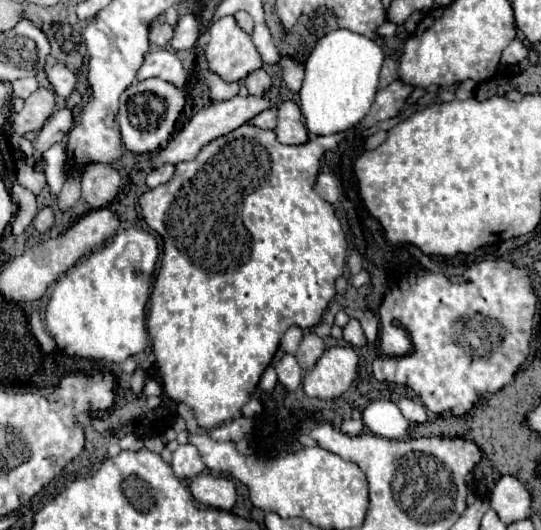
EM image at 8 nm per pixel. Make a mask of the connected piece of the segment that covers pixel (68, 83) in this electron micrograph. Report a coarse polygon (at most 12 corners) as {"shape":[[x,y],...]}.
{"shape":[[46,65],[56,95],[64,99],[76,87],[76,75],[66,65]]}

